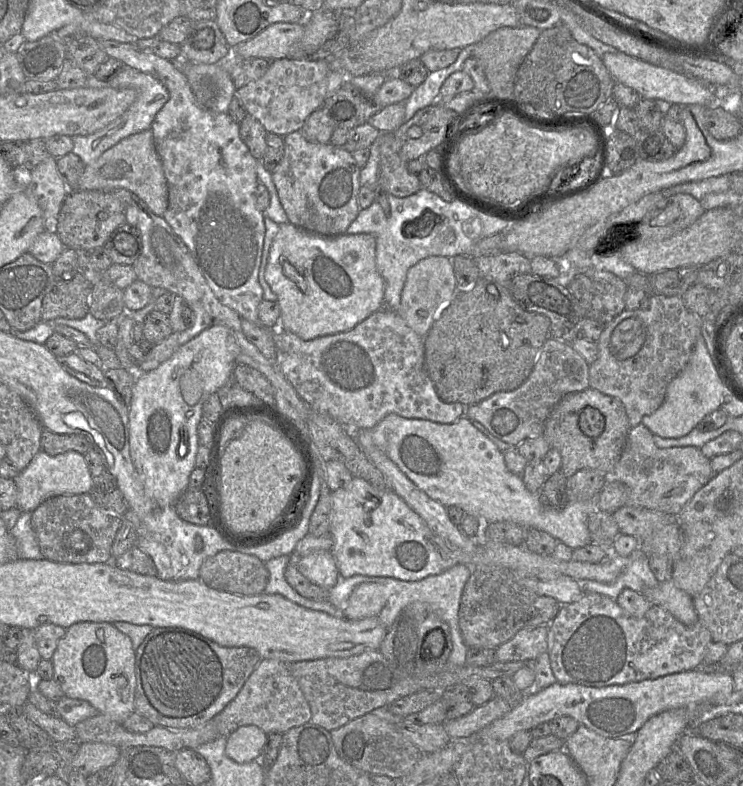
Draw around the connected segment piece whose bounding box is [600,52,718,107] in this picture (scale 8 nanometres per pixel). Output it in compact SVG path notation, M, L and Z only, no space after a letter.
M623 52L606 53L600 57L615 82L624 84L640 97L659 103L710 106L716 102L715 87L688 78L672 70L656 66Z

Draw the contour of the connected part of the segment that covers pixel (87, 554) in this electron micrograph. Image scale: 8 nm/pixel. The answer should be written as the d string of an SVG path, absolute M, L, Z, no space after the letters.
M90 494L63 495L47 499L31 513L31 525L44 559L70 564L111 561L111 548L123 515L97 505Z

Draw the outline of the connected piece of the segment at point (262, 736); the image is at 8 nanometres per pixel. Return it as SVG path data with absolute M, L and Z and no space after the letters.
M244 725L227 736L225 752L233 761L244 764L259 760L265 750L268 735L255 725Z

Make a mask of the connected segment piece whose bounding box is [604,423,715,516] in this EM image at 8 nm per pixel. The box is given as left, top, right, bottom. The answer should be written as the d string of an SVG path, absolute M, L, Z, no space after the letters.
M642 424L629 430L620 457L610 473L604 473L608 479L621 482L627 488L626 506L647 508L654 511L677 515L691 500L697 491L706 485L714 476L711 460L696 447L659 448L653 440L653 434Z

